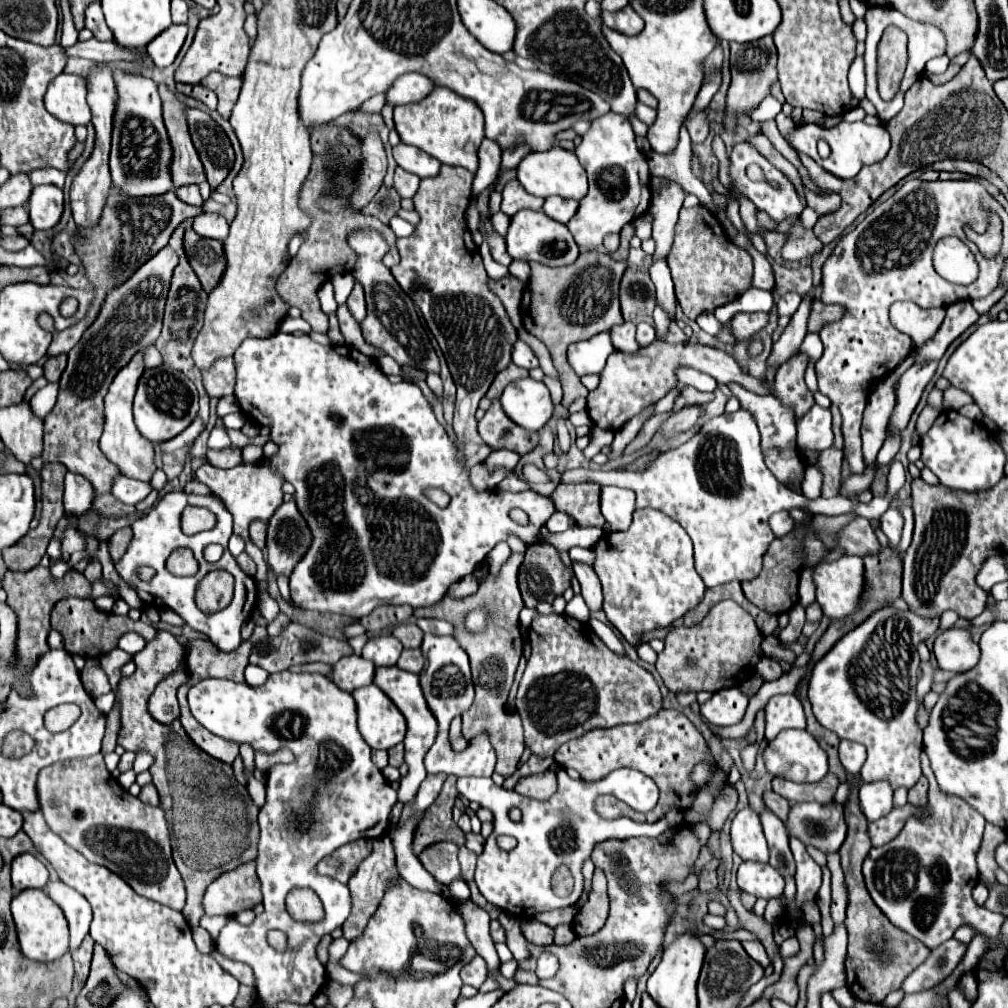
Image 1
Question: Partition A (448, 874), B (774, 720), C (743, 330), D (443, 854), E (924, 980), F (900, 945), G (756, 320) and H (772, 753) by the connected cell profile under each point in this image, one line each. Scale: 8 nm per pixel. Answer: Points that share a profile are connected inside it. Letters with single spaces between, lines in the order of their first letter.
A D
B
C G
E
F
H

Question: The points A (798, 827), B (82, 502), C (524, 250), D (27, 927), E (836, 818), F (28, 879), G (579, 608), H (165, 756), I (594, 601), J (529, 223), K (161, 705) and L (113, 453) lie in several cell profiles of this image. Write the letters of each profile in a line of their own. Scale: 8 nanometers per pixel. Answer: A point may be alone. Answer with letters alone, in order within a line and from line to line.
A E
B
C J
D
F
G
H
I
K
L

